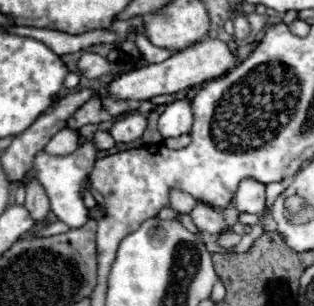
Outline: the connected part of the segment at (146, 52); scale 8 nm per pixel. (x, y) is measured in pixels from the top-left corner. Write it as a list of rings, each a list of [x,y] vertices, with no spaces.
[[[136,34],[134,42],[136,42],[142,58],[146,58],[146,62],[150,62],[150,64],[160,62],[160,58],[170,58],[172,56],[172,54],[168,54],[168,50],[160,50],[158,46],[152,46],[144,34]]]

